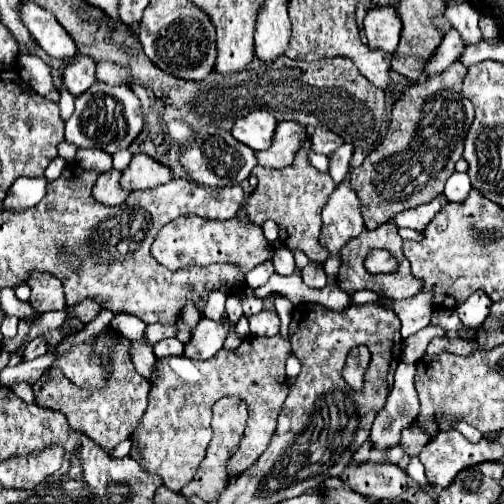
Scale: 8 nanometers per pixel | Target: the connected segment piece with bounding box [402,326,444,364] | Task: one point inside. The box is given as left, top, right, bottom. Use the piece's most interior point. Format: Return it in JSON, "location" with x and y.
{"location":[414,346]}

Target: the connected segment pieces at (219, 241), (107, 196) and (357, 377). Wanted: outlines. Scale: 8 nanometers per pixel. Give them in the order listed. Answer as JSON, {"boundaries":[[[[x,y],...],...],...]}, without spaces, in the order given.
{"boundaries":[[[[180,216],[158,232],[152,244],[152,256],[168,270],[208,266],[214,262],[230,262],[236,264],[242,272],[248,272],[260,262],[272,258],[272,244],[268,244],[260,226],[254,224],[252,228],[244,228],[238,222],[238,218],[206,220],[200,216]]],[[[110,170],[110,172],[104,172],[98,176],[96,184],[94,184],[94,198],[106,206],[118,206],[122,204],[126,198],[128,198],[128,190],[124,190],[120,186],[120,176],[122,172],[120,170]]],[[[364,346],[354,348],[348,358],[346,358],[346,366],[342,370],[342,376],[346,380],[346,384],[352,390],[360,390],[364,384],[364,374],[368,370],[368,350]]]]}

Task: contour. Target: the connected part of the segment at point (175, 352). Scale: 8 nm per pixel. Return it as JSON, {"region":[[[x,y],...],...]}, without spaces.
{"region":[[[166,338],[166,340],[160,340],[160,344],[156,344],[154,354],[156,354],[158,358],[184,356],[184,344],[180,344],[178,338]]]}

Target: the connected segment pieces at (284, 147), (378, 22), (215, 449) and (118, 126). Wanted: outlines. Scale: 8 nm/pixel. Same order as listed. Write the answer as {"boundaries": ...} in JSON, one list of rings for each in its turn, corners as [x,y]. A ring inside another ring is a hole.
{"boundaries":[[[[278,122],[276,134],[272,138],[272,146],[264,152],[256,152],[258,164],[264,168],[284,168],[290,166],[298,148],[300,134],[306,136],[306,128],[298,122]]],[[[376,6],[368,10],[364,18],[364,30],[372,48],[380,48],[392,54],[400,40],[402,20],[392,6]]],[[[224,396],[214,404],[214,418],[212,418],[212,440],[210,446],[206,450],[206,456],[194,476],[194,480],[190,484],[186,484],[182,488],[182,494],[188,496],[200,496],[204,502],[214,502],[228,486],[228,462],[232,452],[236,452],[236,448],[240,446],[240,440],[244,436],[246,430],[246,422],[248,422],[248,406],[244,400],[236,398],[236,396]]],[[[94,82],[86,92],[76,96],[76,110],[66,122],[66,142],[78,148],[100,148],[114,154],[118,148],[128,148],[144,126],[142,106],[138,96],[126,84],[110,86],[106,82]]]]}

